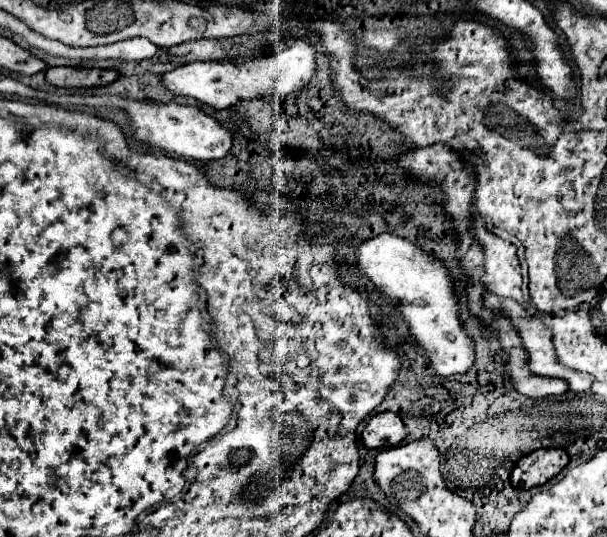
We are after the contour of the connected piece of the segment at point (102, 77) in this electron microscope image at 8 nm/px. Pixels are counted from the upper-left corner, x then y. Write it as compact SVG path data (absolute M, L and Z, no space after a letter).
M51 67L47 69L47 81L59 87L99 87L113 83L119 77L113 69L75 69L75 67Z

